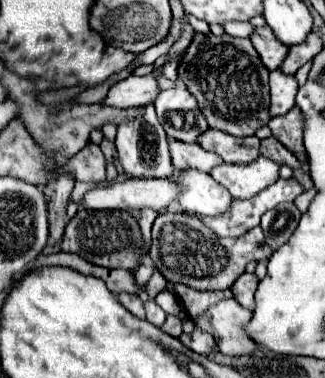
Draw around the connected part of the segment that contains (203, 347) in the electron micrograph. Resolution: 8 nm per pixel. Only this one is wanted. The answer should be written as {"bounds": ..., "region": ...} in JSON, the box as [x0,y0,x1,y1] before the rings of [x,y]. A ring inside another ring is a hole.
{"bounds":[178,329,214,355],"region":[[[194,329],[194,333],[190,333],[190,335],[182,333],[178,339],[180,339],[182,345],[186,345],[188,349],[192,349],[192,351],[196,351],[196,353],[204,353],[204,355],[210,351],[210,347],[212,347],[212,343],[214,343],[212,335],[210,335],[210,333],[204,333],[204,331],[200,331],[200,329]]]}

